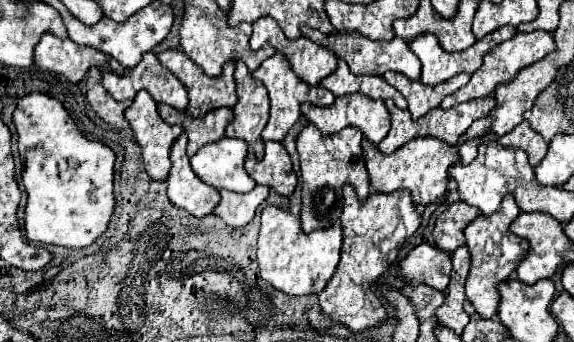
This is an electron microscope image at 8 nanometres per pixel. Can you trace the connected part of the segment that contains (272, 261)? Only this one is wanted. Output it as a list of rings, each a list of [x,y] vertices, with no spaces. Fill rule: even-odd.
[[[268,205],[262,211],[262,227],[260,227],[258,251],[256,251],[258,265],[260,265],[260,275],[274,289],[278,289],[282,293],[288,293],[288,295],[318,295],[320,291],[324,291],[324,287],[328,285],[328,279],[336,271],[336,263],[340,261],[340,247],[342,247],[342,229],[340,227],[330,227],[330,229],[322,229],[322,231],[304,233],[302,227],[300,227],[300,219],[294,217],[292,213],[288,213],[284,209],[278,209],[274,205]]]

